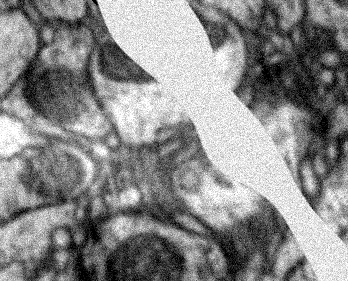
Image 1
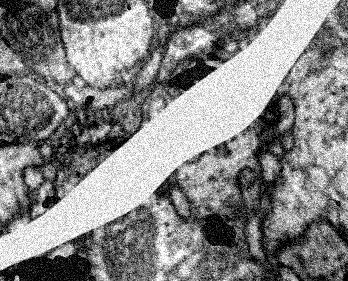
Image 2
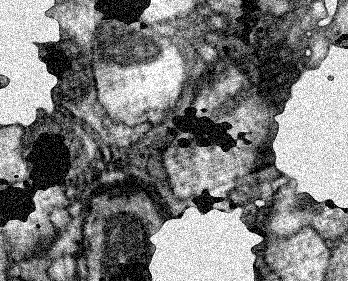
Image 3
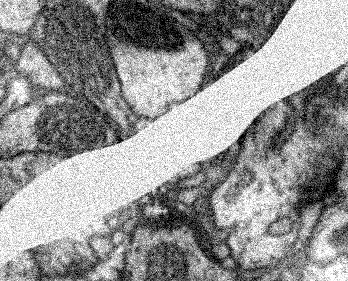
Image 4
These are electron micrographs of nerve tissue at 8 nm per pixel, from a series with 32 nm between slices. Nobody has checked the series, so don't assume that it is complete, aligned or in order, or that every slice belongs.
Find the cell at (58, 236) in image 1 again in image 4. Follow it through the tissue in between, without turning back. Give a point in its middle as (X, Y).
(103, 247)

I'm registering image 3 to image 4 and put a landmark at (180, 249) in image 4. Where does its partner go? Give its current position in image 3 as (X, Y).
(139, 219)

